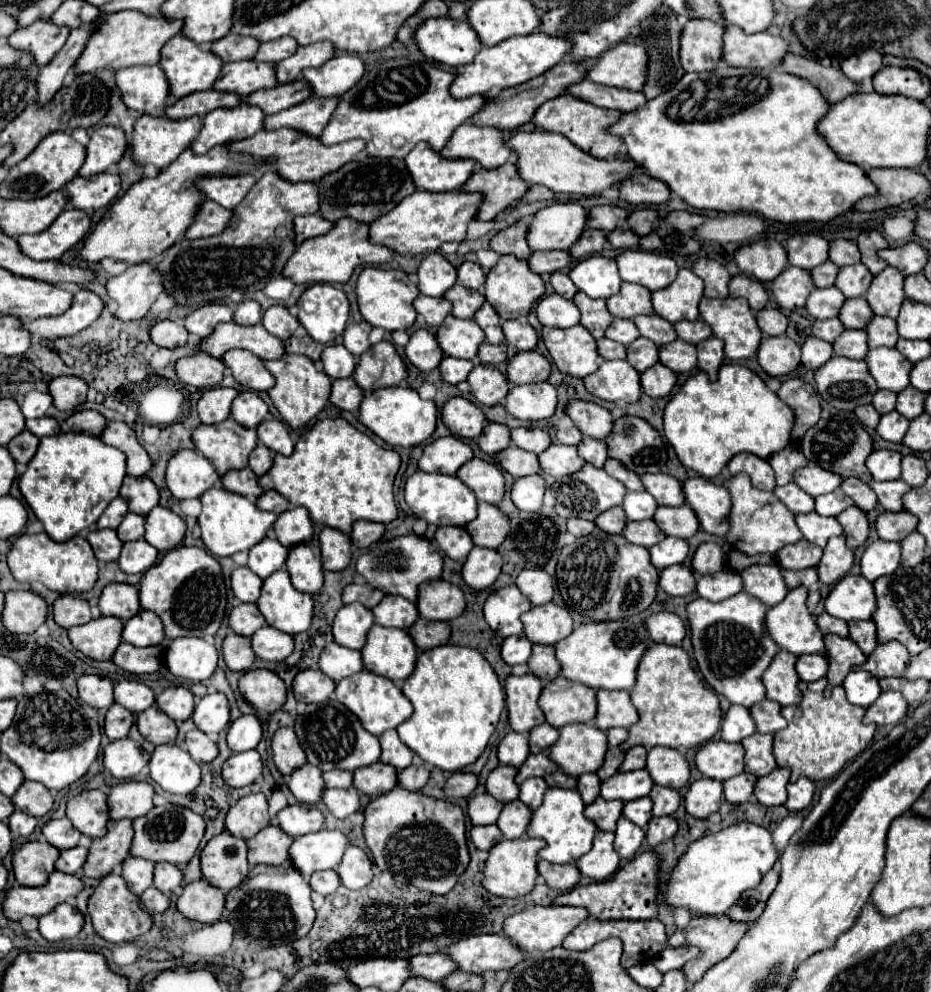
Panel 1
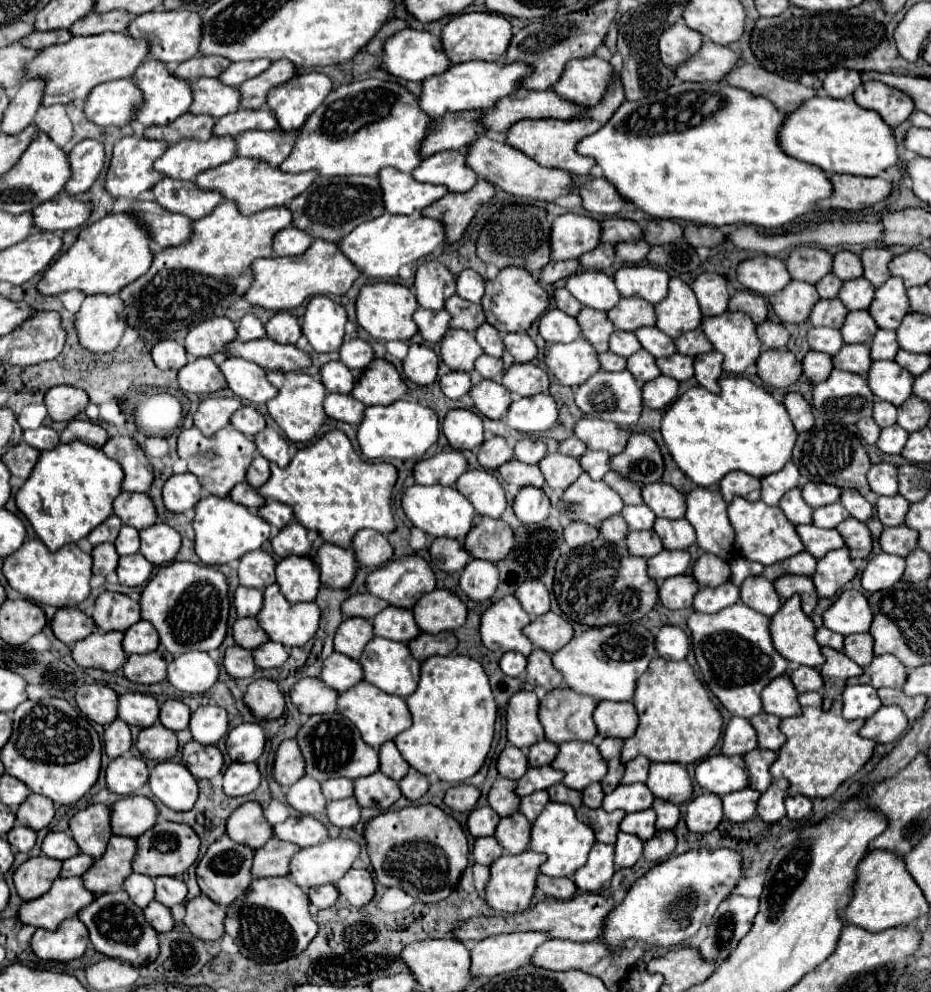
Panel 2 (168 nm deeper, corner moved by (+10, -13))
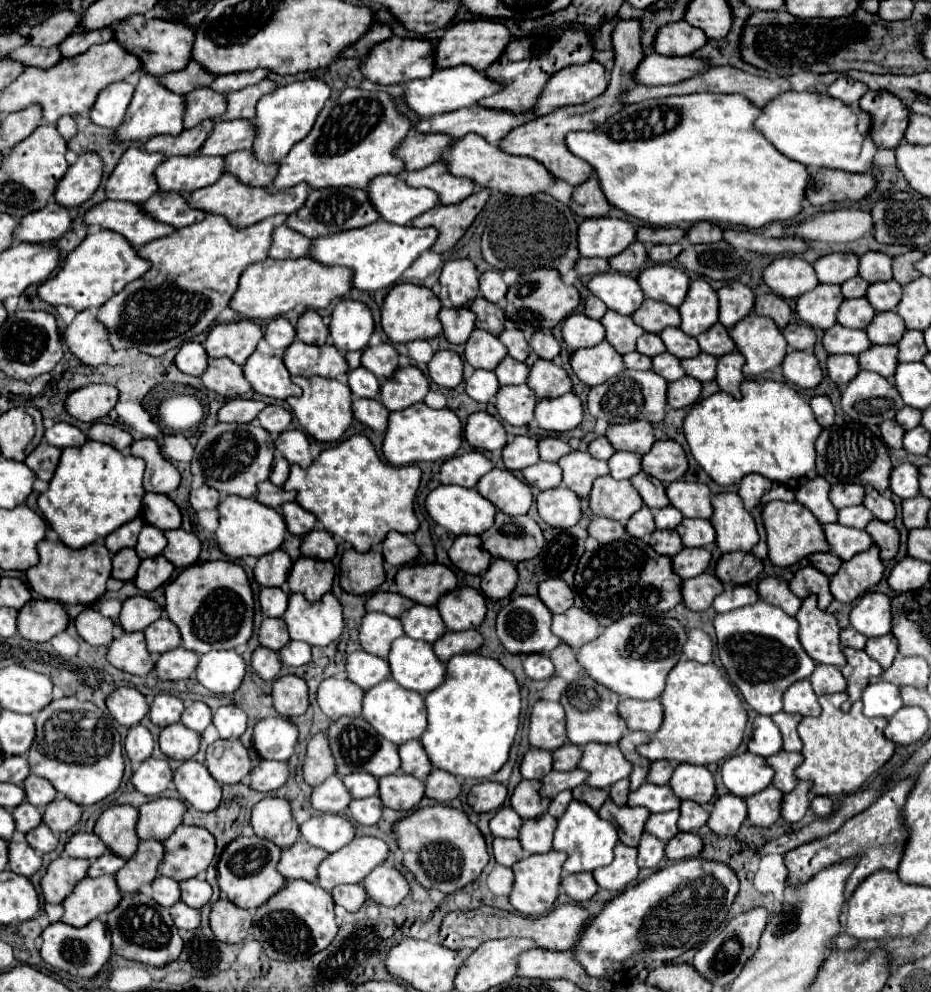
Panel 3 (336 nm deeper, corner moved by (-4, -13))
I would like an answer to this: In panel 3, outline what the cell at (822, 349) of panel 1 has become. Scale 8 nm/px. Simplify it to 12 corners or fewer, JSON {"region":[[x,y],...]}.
{"region":[[830,355],[826,371],[846,387],[860,371],[856,355]]}

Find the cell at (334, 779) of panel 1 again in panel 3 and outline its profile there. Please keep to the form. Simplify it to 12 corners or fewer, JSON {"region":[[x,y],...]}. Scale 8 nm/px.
{"region":[[366,773],[342,781],[354,799],[378,793],[378,781]]}

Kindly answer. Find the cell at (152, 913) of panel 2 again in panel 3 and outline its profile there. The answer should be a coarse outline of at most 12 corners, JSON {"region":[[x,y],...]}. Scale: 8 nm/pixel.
{"region":[[182,901],[170,907],[178,929],[192,931],[200,925],[200,911]]}

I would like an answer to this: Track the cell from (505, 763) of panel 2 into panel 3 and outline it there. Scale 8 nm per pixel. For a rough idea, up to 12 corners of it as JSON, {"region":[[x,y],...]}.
{"region":[[530,749],[520,765],[524,779],[552,771],[552,753]]}

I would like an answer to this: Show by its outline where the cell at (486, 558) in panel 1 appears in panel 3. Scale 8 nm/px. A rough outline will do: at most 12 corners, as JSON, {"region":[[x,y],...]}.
{"region":[[494,559],[482,573],[482,591],[490,599],[510,597],[518,569]]}

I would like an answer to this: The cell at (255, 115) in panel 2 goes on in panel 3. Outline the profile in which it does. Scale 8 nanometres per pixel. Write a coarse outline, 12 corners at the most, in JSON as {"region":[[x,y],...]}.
{"region":[[246,119],[220,121],[200,155],[224,157],[252,147]]}

